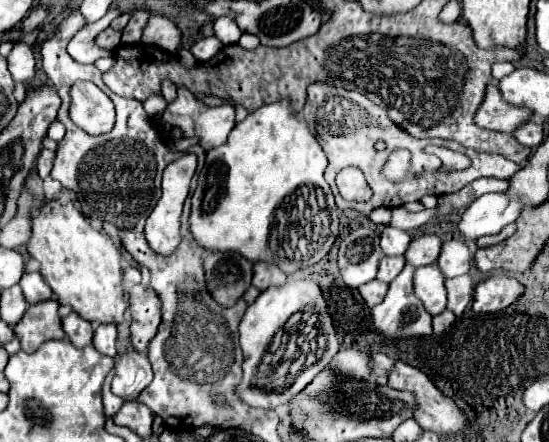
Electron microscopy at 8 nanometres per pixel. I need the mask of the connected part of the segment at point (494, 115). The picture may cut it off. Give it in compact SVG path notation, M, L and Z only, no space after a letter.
M495 80L487 86L485 100L475 114L477 126L487 128L487 130L507 132L507 134L515 132L517 128L527 124L531 118L533 118L533 114L529 112L529 108L505 104L503 94L499 92L499 86Z

